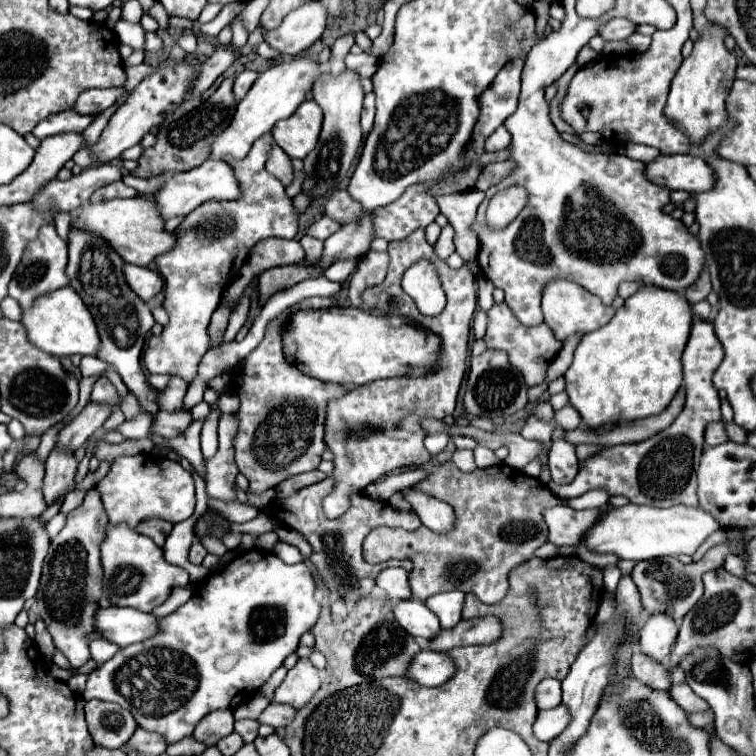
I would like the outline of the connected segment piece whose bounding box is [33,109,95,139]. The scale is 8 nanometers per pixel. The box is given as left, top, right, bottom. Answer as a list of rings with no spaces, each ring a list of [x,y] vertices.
[[[71,109],[59,111],[59,113],[53,113],[53,115],[45,117],[43,121],[39,121],[37,127],[33,129],[33,135],[43,139],[47,135],[57,135],[57,133],[65,133],[65,131],[85,131],[93,119],[95,117],[91,117],[91,115],[77,115]]]

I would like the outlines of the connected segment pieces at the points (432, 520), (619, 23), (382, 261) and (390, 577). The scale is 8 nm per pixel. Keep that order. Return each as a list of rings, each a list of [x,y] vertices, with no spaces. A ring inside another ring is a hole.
[[[409,487],[405,489],[405,499],[411,509],[421,517],[423,525],[433,529],[435,533],[447,533],[451,525],[455,525],[455,513],[451,505],[427,495],[425,491]]]
[[[611,19],[599,27],[599,37],[605,41],[623,41],[635,33],[635,25],[627,19]]]
[[[369,251],[361,257],[357,271],[351,275],[351,283],[349,283],[349,299],[353,307],[363,307],[361,301],[361,293],[369,287],[379,285],[389,269],[389,255],[387,253],[377,253],[377,251]]]
[[[391,567],[383,569],[377,577],[377,585],[389,595],[389,599],[401,601],[401,599],[411,599],[411,589],[407,581],[407,571],[401,567]]]

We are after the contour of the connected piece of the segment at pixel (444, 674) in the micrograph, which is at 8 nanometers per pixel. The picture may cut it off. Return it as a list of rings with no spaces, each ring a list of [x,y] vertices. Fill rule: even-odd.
[[[419,651],[413,657],[405,677],[423,687],[437,687],[443,685],[443,681],[447,681],[451,673],[455,673],[455,665],[451,657],[447,657],[447,653]]]

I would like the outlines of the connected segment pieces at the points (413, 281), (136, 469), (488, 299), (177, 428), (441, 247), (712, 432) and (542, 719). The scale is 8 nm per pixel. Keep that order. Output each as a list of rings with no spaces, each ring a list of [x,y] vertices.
[[[427,259],[413,263],[403,275],[403,291],[411,295],[423,315],[439,315],[445,307],[445,291],[441,287],[435,265]]]
[[[145,455],[117,457],[111,463],[109,473],[95,485],[95,489],[101,493],[103,509],[111,525],[125,523],[127,527],[133,529],[135,525],[139,525],[139,521],[153,519],[153,517],[159,517],[175,525],[189,519],[195,511],[193,475],[185,471],[177,461],[168,458],[150,465]]]
[[[479,275],[477,277],[477,289],[479,289],[479,307],[483,311],[489,311],[495,305],[495,301],[493,301],[493,289],[495,287],[491,285],[491,281],[487,281],[487,277]]]
[[[159,409],[155,415],[153,415],[153,425],[151,425],[151,431],[155,435],[161,435],[161,437],[177,437],[179,433],[183,433],[187,427],[191,425],[191,413],[187,411],[177,411],[177,413],[167,413],[163,409]]]
[[[445,225],[445,227],[443,227],[443,231],[441,231],[441,237],[439,237],[439,241],[435,243],[435,253],[437,253],[437,257],[441,257],[441,259],[447,259],[451,253],[455,253],[453,235],[455,235],[453,227],[451,227],[451,225]]]
[[[711,423],[711,425],[707,425],[707,433],[705,433],[705,445],[707,447],[719,445],[719,443],[725,443],[725,441],[729,441],[729,435],[727,435],[723,423]]]
[[[561,705],[549,711],[539,711],[537,721],[533,725],[535,737],[539,741],[551,741],[567,727],[567,721],[571,721],[571,717],[567,717],[567,709],[563,709]]]

